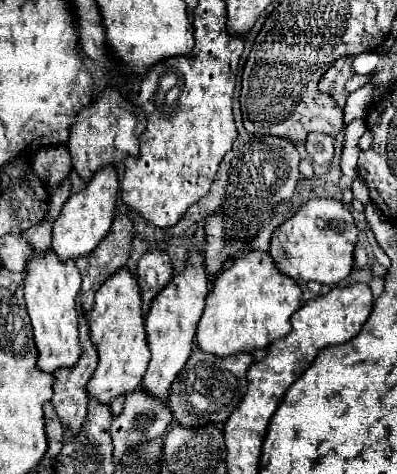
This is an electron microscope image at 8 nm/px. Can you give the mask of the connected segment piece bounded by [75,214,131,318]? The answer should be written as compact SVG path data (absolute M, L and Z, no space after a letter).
M117 214L113 218L109 234L101 240L101 244L91 254L75 260L83 276L81 310L85 318L93 308L95 292L107 278L111 278L119 268L125 266L129 250L131 250L131 220L123 214Z

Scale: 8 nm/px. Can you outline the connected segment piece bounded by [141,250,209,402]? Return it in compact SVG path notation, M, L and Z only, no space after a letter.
M189 250L187 268L169 280L169 284L161 290L161 294L153 300L149 308L149 314L145 318L145 330L147 330L151 360L141 386L163 402L167 402L167 390L175 380L175 374L179 374L179 370L185 366L193 350L195 330L203 314L207 294L209 294L209 286L207 286L207 274L203 268L203 254L199 250Z

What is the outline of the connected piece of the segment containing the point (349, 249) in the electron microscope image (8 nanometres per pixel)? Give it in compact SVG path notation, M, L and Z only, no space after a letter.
M313 198L299 212L275 228L269 254L277 268L295 282L315 280L325 286L335 286L349 276L357 244L357 228L351 212L333 198Z

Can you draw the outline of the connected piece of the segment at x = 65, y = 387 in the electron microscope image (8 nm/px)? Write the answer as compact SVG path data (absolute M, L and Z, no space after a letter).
M83 316L79 318L79 334L83 354L75 368L55 372L51 398L51 404L57 410L63 428L67 428L73 436L81 432L87 414L87 382L91 380L91 374L97 366L97 350L89 338L89 326Z

